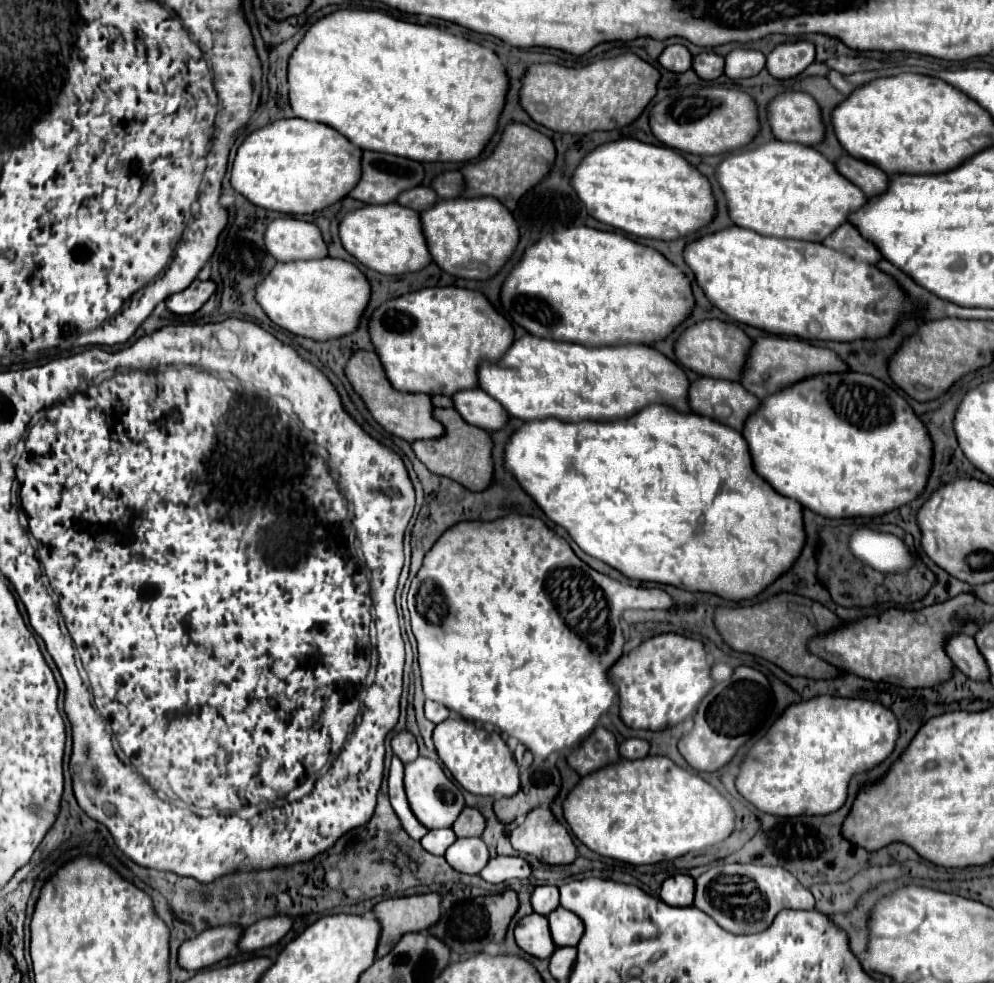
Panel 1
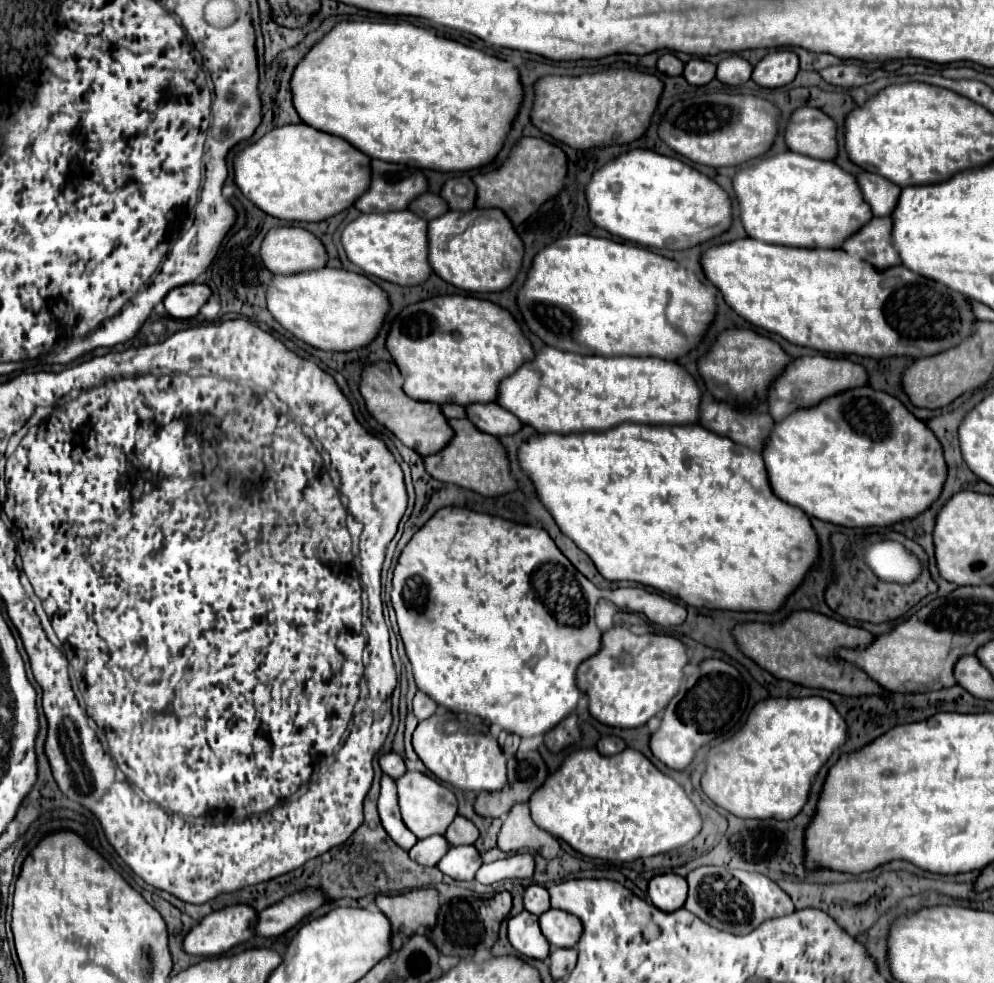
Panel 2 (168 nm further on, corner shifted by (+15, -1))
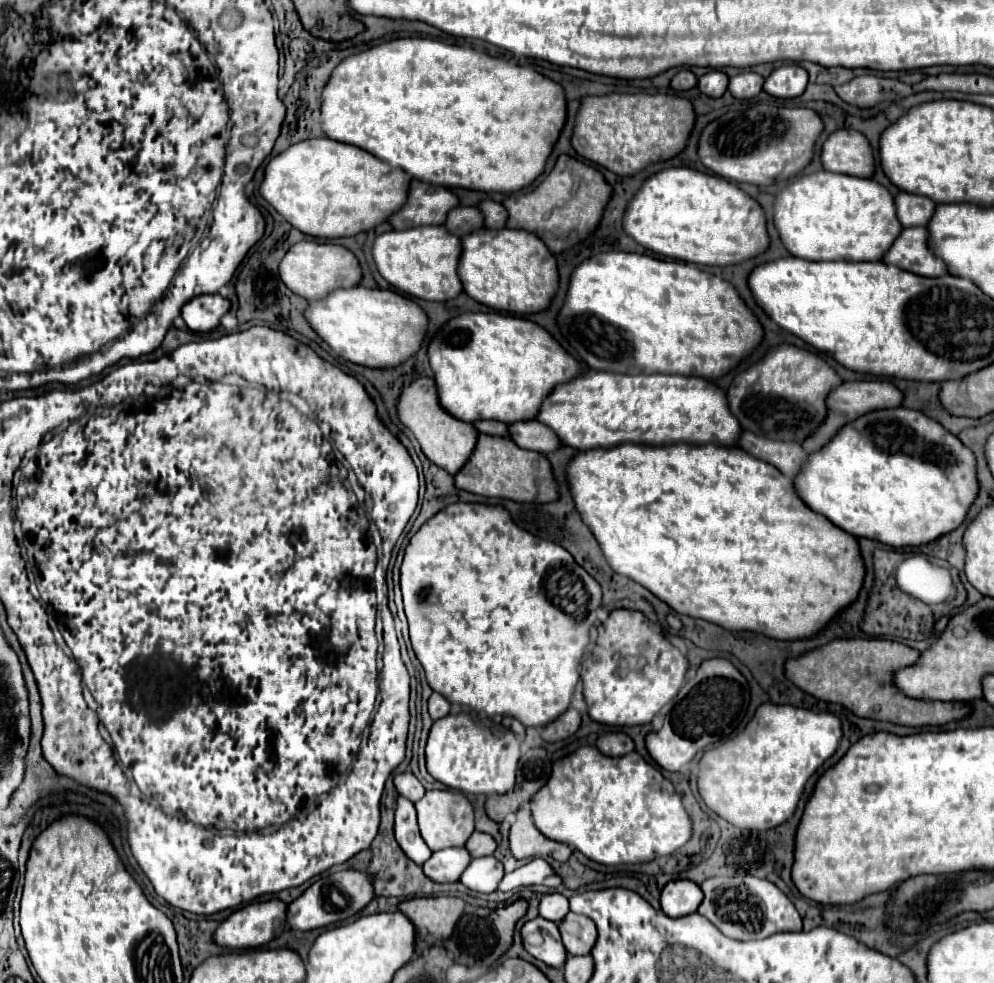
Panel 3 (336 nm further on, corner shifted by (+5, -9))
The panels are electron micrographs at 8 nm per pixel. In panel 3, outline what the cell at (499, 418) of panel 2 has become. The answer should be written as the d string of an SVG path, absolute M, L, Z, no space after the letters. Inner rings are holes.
M518 421L510 425L510 437L522 449L538 451L538 453L552 453L562 447L558 435L540 421Z

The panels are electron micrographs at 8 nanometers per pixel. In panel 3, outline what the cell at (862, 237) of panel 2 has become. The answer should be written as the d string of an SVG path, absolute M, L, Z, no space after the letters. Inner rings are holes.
M926 227L904 229L882 261L888 265L896 265L904 271L916 271L916 275L922 277L938 277L948 273L944 261L928 245Z

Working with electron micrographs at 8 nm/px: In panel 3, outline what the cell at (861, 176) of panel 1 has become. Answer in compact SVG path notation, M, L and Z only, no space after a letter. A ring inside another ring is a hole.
M900 193L896 195L896 209L898 219L904 227L926 227L936 211L936 203L932 203L928 197L912 195L912 193Z

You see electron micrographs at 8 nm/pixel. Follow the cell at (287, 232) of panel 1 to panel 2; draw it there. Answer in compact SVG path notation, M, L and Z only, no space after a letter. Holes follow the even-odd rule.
M276 227L268 231L260 257L274 275L290 275L326 265L324 245L302 227Z

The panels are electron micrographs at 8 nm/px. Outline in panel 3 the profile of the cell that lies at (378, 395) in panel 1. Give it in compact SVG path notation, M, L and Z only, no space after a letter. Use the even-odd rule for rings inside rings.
M428 377L416 379L412 385L404 387L404 393L398 403L398 417L416 435L424 455L432 463L436 463L438 467L448 471L450 475L456 475L462 469L462 465L470 459L470 455L476 447L478 435L480 435L472 423L458 421L458 419L450 417L444 407L440 407L438 389L434 387L434 379L428 379Z

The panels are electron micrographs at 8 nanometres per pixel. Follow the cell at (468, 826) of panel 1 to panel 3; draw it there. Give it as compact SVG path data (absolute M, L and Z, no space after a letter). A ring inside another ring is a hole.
M474 831L472 837L468 839L466 843L466 849L472 857L484 857L484 855L492 855L494 849L496 849L496 841L492 839L492 835L488 833L480 833L480 831Z

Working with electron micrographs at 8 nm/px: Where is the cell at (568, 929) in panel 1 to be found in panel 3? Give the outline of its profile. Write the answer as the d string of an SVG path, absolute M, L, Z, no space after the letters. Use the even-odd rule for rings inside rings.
M568 913L560 921L560 933L570 955L588 955L596 943L596 925L584 915Z

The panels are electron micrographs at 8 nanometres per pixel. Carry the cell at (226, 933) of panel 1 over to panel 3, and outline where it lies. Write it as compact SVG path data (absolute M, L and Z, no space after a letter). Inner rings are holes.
M280 899L250 903L232 913L216 931L214 941L232 949L266 945L286 927L288 905Z

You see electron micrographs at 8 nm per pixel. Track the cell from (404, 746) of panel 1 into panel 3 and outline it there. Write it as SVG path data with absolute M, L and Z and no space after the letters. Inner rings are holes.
M402 773L402 775L394 777L394 785L396 785L398 793L402 797L410 799L412 803L416 803L418 799L422 799L422 795L426 793L426 789L422 787L422 783L412 773Z

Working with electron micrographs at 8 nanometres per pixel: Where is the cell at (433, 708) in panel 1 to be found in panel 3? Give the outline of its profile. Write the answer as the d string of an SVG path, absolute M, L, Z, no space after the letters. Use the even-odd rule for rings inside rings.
M432 693L428 699L428 711L430 711L432 719L436 721L436 719L444 717L446 713L450 713L450 703L440 693Z

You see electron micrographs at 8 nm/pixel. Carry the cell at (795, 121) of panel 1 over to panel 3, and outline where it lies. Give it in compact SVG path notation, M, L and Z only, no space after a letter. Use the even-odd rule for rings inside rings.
M842 129L832 133L822 147L824 169L870 179L874 175L874 155L868 139L854 131Z

